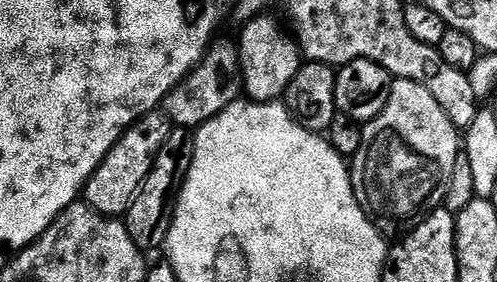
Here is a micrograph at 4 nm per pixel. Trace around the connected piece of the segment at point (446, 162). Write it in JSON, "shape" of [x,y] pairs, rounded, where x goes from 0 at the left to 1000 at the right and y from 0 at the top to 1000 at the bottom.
{"shape":[[[793,277],[791,312],[771,401],[763,401],[748,429],[732,440],[726,468],[730,514],[722,543],[706,564],[706,631],[714,699],[730,755],[738,755],[742,780],[757,798],[769,833],[813,840],[895,716],[924,532],[922,454],[911,447],[883,358],[875,358],[875,344],[859,330],[849,294]]]}

